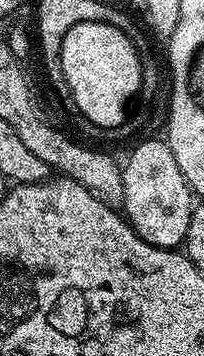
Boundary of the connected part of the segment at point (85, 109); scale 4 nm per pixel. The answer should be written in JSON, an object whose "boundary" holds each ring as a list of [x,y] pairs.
{"boundary":[[[82,22],[65,32],[61,72],[69,84],[70,101],[75,102],[76,108],[93,125],[110,132],[129,117],[131,101],[136,101],[142,84],[143,63],[129,36],[121,29],[113,24]]]}

